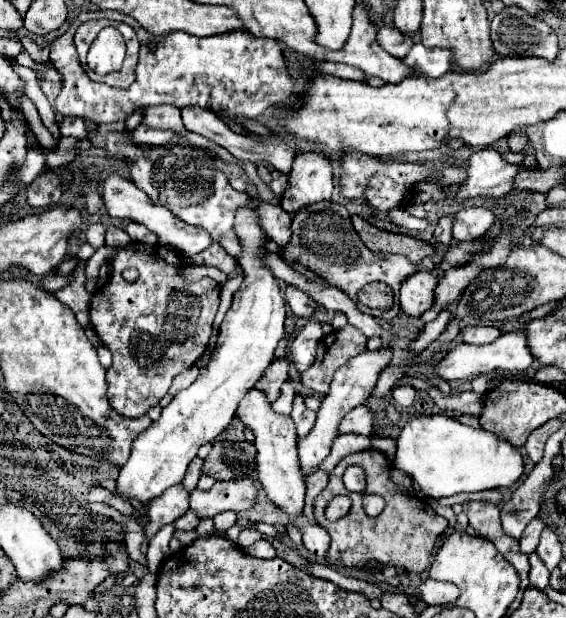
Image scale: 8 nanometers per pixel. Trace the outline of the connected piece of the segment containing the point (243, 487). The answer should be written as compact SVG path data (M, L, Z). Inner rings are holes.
M252 478L230 480L230 482L216 482L212 490L192 490L190 508L196 510L200 518L212 518L218 512L234 510L244 512L256 504L258 490Z

